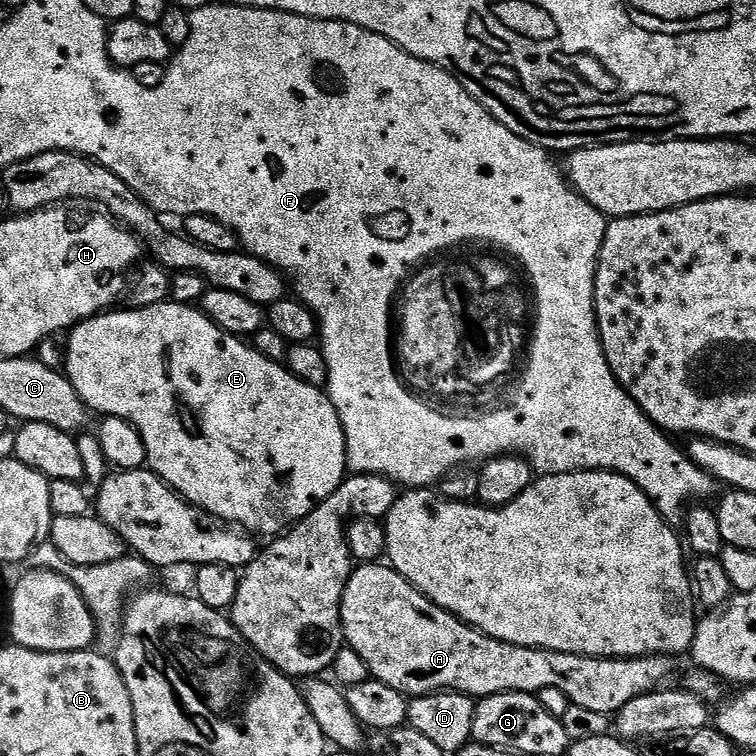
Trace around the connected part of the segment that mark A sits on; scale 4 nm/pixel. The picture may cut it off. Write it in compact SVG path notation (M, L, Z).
M364 562L353 571L352 576L348 580L348 584L344 587L344 597L340 603L340 625L344 628L344 639L347 647L353 648L362 658L362 662L366 662L369 673L375 679L385 683L386 686L393 687L394 690L403 693L408 698L418 696L426 696L430 692L442 692L451 690L454 692L462 692L466 696L473 698L483 698L493 696L494 694L502 694L503 692L531 692L538 694L547 688L557 688L562 690L562 694L566 694L566 698L577 709L585 708L588 712L609 712L615 714L622 710L622 706L626 706L626 702L630 702L634 698L638 698L647 692L657 691L661 687L663 680L668 680L672 676L672 671L676 668L677 661L671 656L633 656L631 658L601 658L598 656L575 656L569 652L548 652L545 648L519 648L516 644L507 644L501 640L495 640L476 628L471 628L469 624L451 616L446 610L442 610L433 600L427 600L414 585L406 578L402 578L402 574L398 574L387 563L384 562Z

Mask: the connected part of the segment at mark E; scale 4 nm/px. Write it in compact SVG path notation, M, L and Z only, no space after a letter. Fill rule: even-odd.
M165 302L149 308L132 308L127 310L128 312L116 311L109 310L98 316L91 316L89 320L82 321L67 333L68 381L93 413L100 412L99 414L104 416L126 418L142 433L148 451L147 467L162 477L193 508L200 508L203 512L209 512L211 516L227 520L229 524L239 526L249 533L261 532L262 535L268 536L267 538L272 538L283 533L297 520L305 520L320 503L338 490L349 471L348 437L335 406L321 389L300 380L288 371L285 365L276 364L270 358L266 358L255 346L245 342L241 337L222 331L199 307Z

